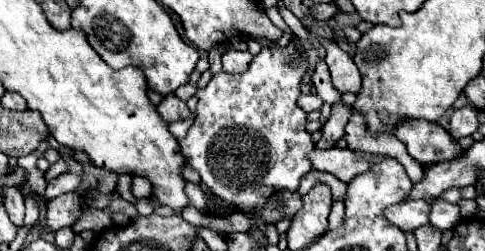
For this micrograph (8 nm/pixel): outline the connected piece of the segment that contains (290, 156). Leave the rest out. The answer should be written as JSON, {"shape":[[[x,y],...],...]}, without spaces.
{"shape":[[[297,40],[287,46],[263,46],[243,74],[219,72],[207,88],[197,90],[197,118],[187,136],[179,142],[187,166],[195,168],[207,188],[221,200],[235,204],[243,212],[259,210],[275,190],[297,190],[301,178],[311,170],[309,152],[315,148],[311,134],[305,130],[307,114],[297,106],[303,76],[309,72],[309,56]]]}

